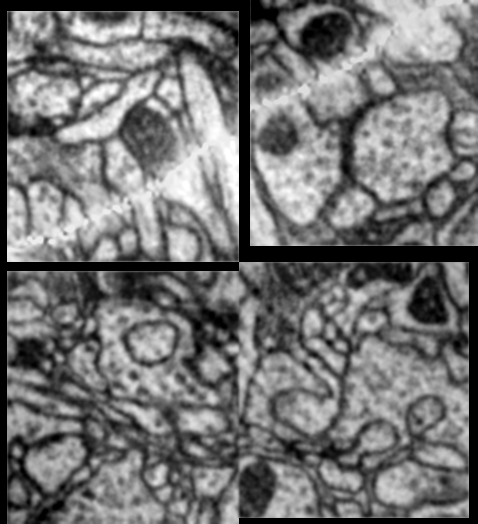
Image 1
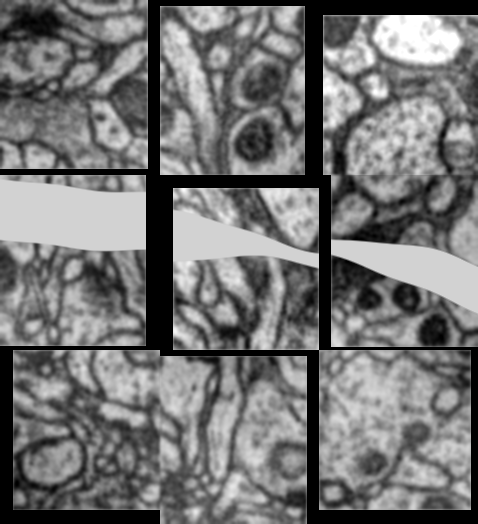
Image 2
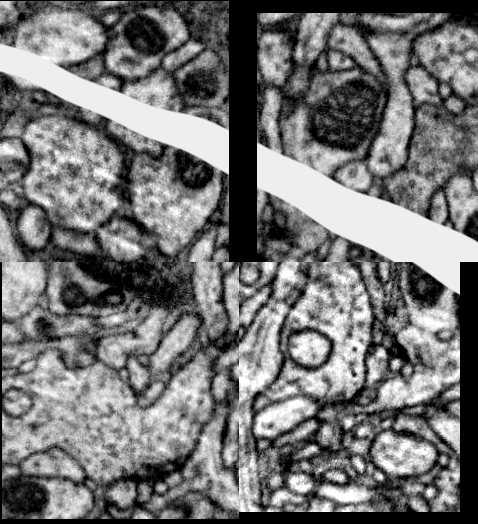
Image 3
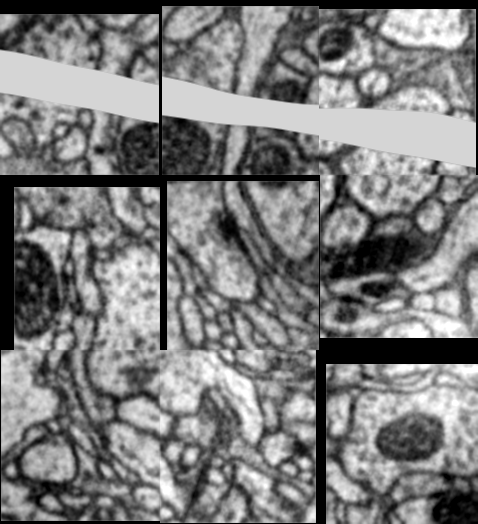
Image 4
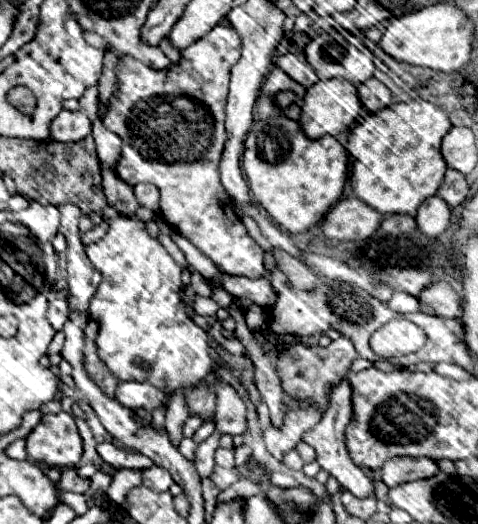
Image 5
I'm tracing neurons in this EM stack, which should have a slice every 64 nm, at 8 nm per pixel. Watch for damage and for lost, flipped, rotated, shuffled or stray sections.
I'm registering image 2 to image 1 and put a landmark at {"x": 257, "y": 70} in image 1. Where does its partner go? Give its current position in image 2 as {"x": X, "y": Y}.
{"x": 243, "y": 66}

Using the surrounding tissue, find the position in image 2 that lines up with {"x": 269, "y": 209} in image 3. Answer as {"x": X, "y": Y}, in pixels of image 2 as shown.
{"x": 208, "y": 163}

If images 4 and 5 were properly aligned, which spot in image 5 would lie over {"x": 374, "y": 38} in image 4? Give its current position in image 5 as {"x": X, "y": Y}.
{"x": 372, "y": 52}

